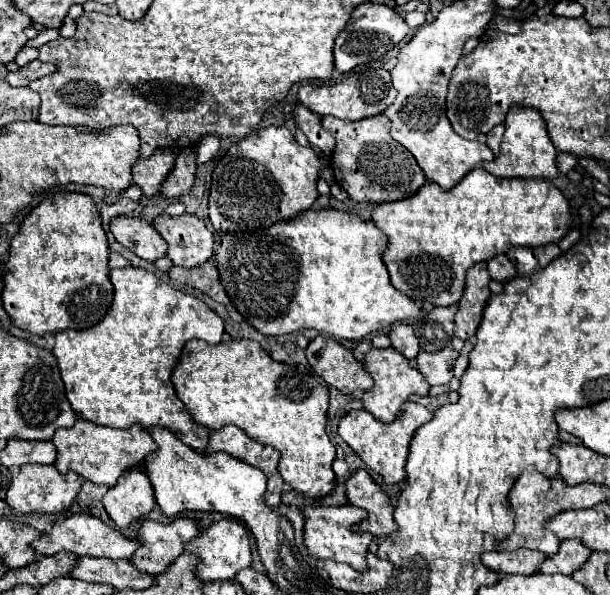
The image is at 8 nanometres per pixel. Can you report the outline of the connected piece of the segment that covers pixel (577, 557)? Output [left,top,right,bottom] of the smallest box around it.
[539,539,593,575]

